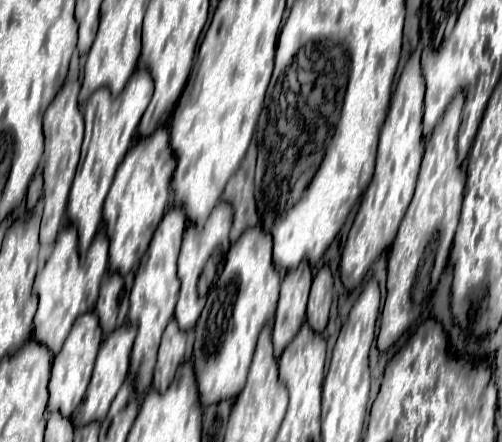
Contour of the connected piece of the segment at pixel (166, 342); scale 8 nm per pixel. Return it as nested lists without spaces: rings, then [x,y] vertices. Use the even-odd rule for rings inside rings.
[[[171,319],[167,323],[167,329],[163,331],[159,353],[157,353],[157,363],[155,363],[155,373],[153,373],[155,391],[167,389],[177,367],[183,363],[183,359],[185,359],[185,333],[179,331],[177,323]]]

